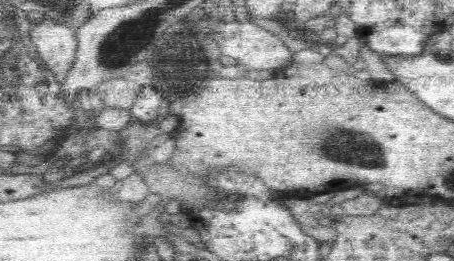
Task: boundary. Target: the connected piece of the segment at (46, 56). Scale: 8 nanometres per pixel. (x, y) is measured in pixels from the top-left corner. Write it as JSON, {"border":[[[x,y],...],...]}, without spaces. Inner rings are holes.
{"border":[[[43,19],[34,24],[30,38],[33,39],[33,46],[37,47],[37,54],[49,66],[49,70],[63,72],[62,76],[75,62],[78,42],[77,29],[59,22],[61,20]]]}

